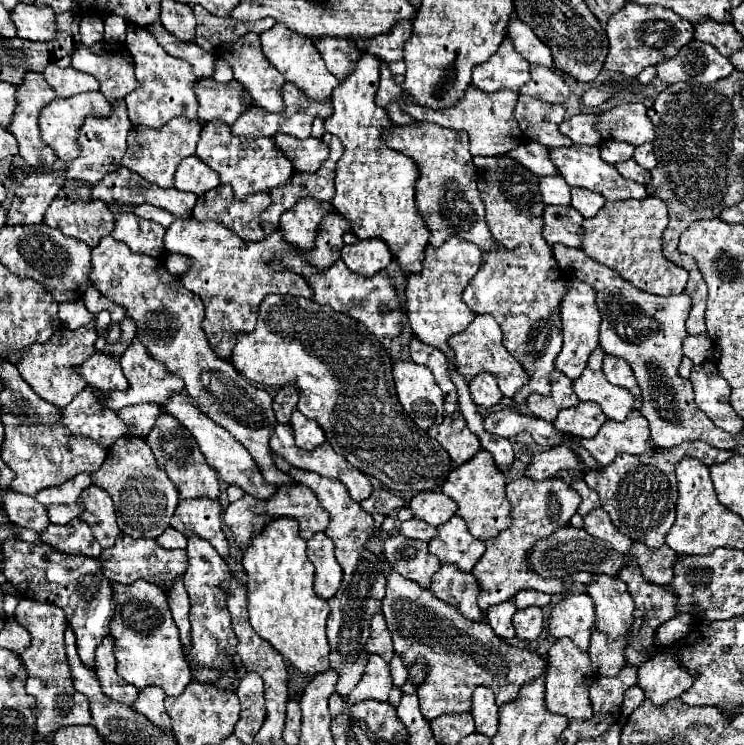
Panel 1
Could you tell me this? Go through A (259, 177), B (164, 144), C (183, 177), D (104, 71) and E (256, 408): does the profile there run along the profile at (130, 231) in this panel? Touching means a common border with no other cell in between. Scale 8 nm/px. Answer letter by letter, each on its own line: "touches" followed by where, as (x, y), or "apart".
A: apart
B: apart
C: apart
D: apart
E: touches (133, 250)

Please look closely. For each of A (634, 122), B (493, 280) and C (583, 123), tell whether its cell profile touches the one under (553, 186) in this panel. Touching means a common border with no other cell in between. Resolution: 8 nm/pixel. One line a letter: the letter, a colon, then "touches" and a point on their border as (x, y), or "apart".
A: apart
B: touches (539, 193)
C: apart

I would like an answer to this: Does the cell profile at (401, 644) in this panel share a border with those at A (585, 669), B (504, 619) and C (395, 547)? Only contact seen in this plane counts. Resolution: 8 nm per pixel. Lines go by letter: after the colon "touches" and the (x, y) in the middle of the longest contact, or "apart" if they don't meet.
A: touches (545, 666)
B: touches (493, 630)
C: touches (407, 578)

